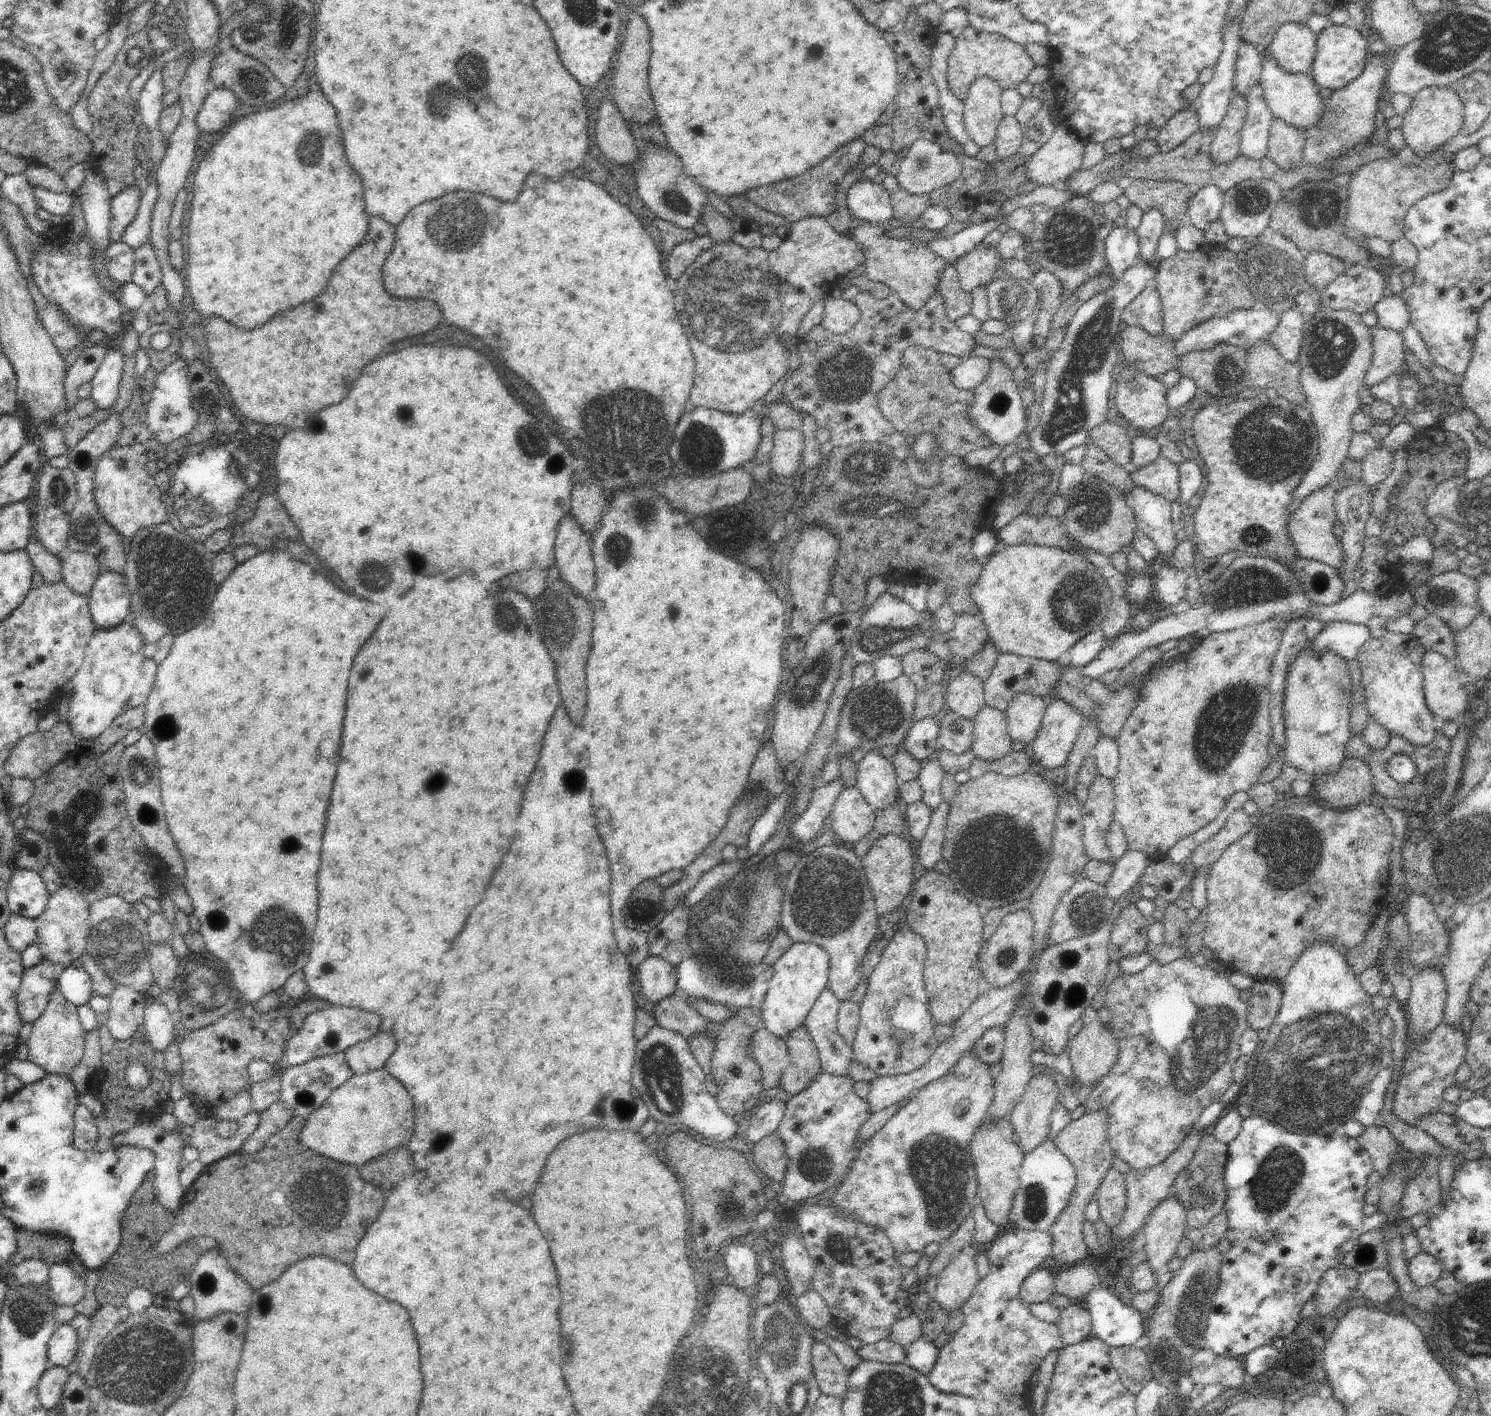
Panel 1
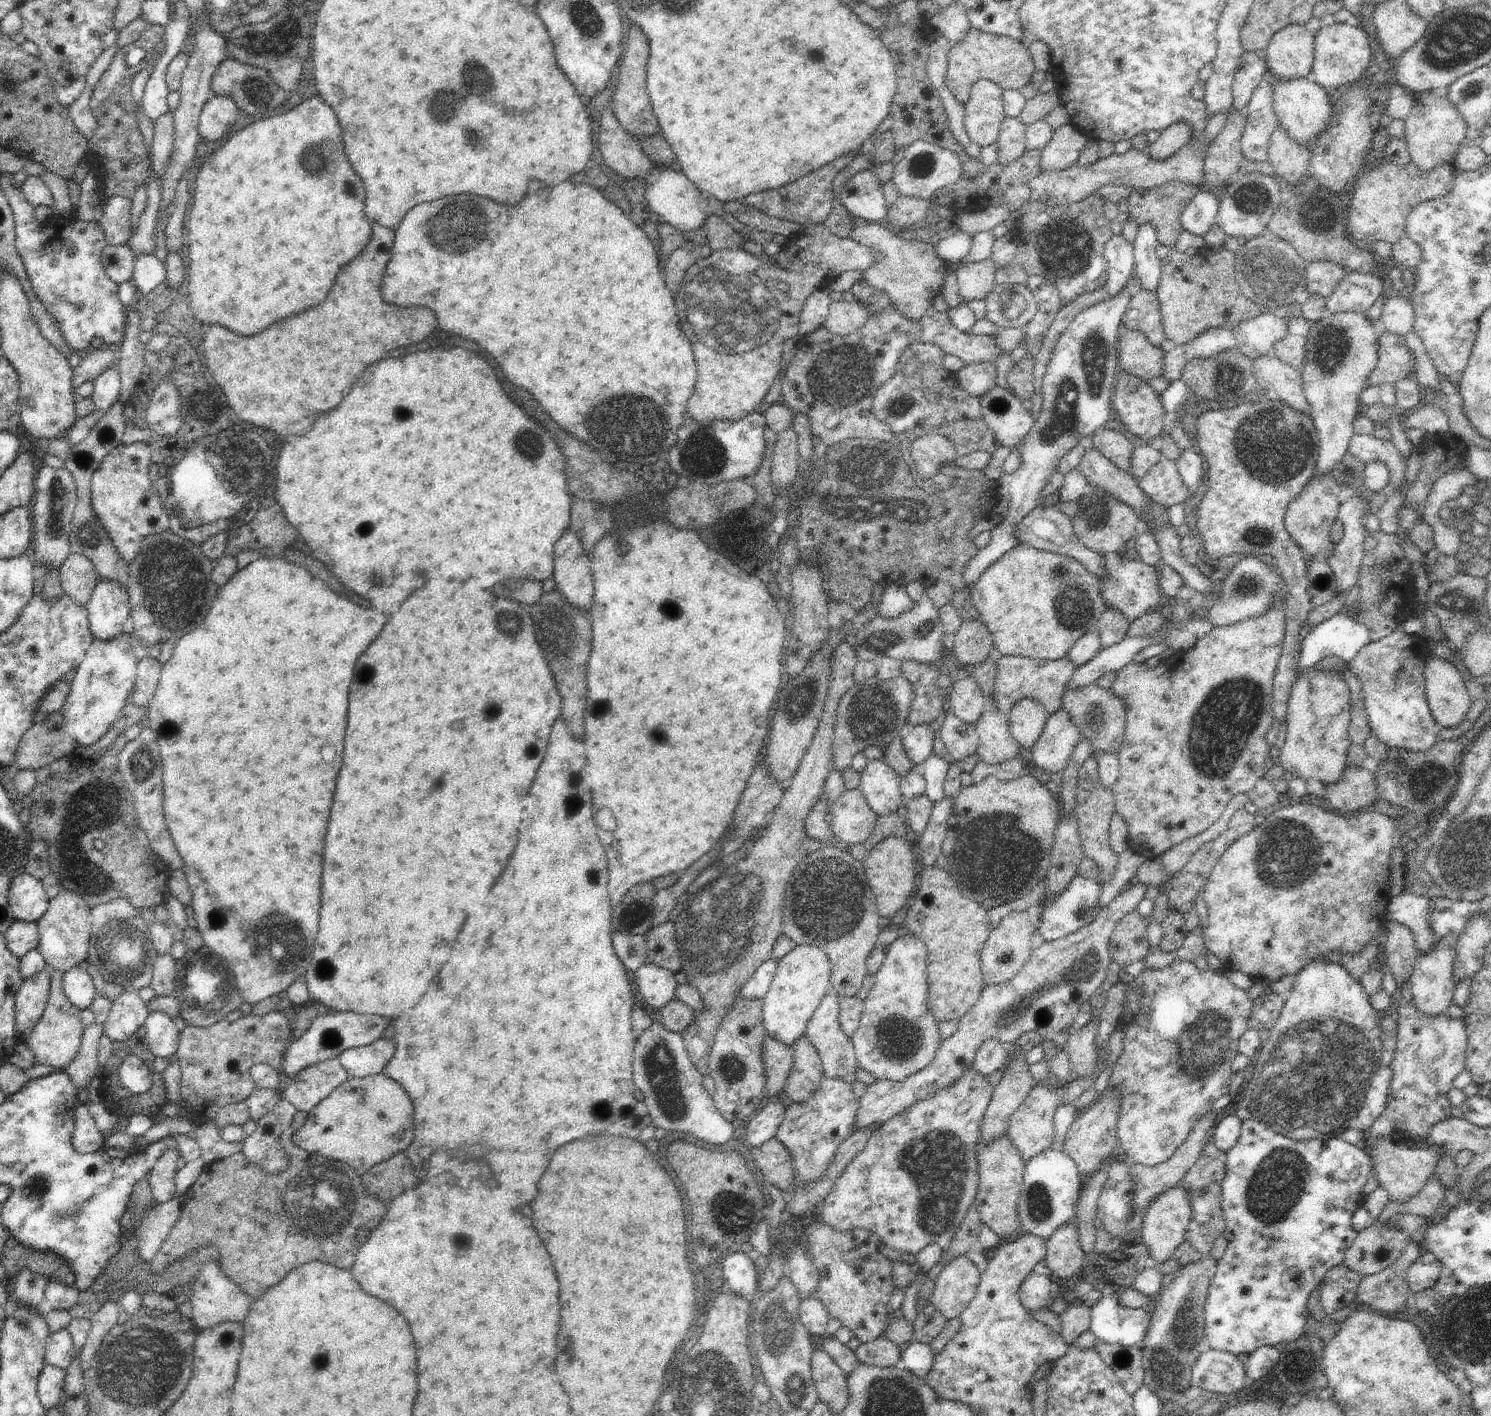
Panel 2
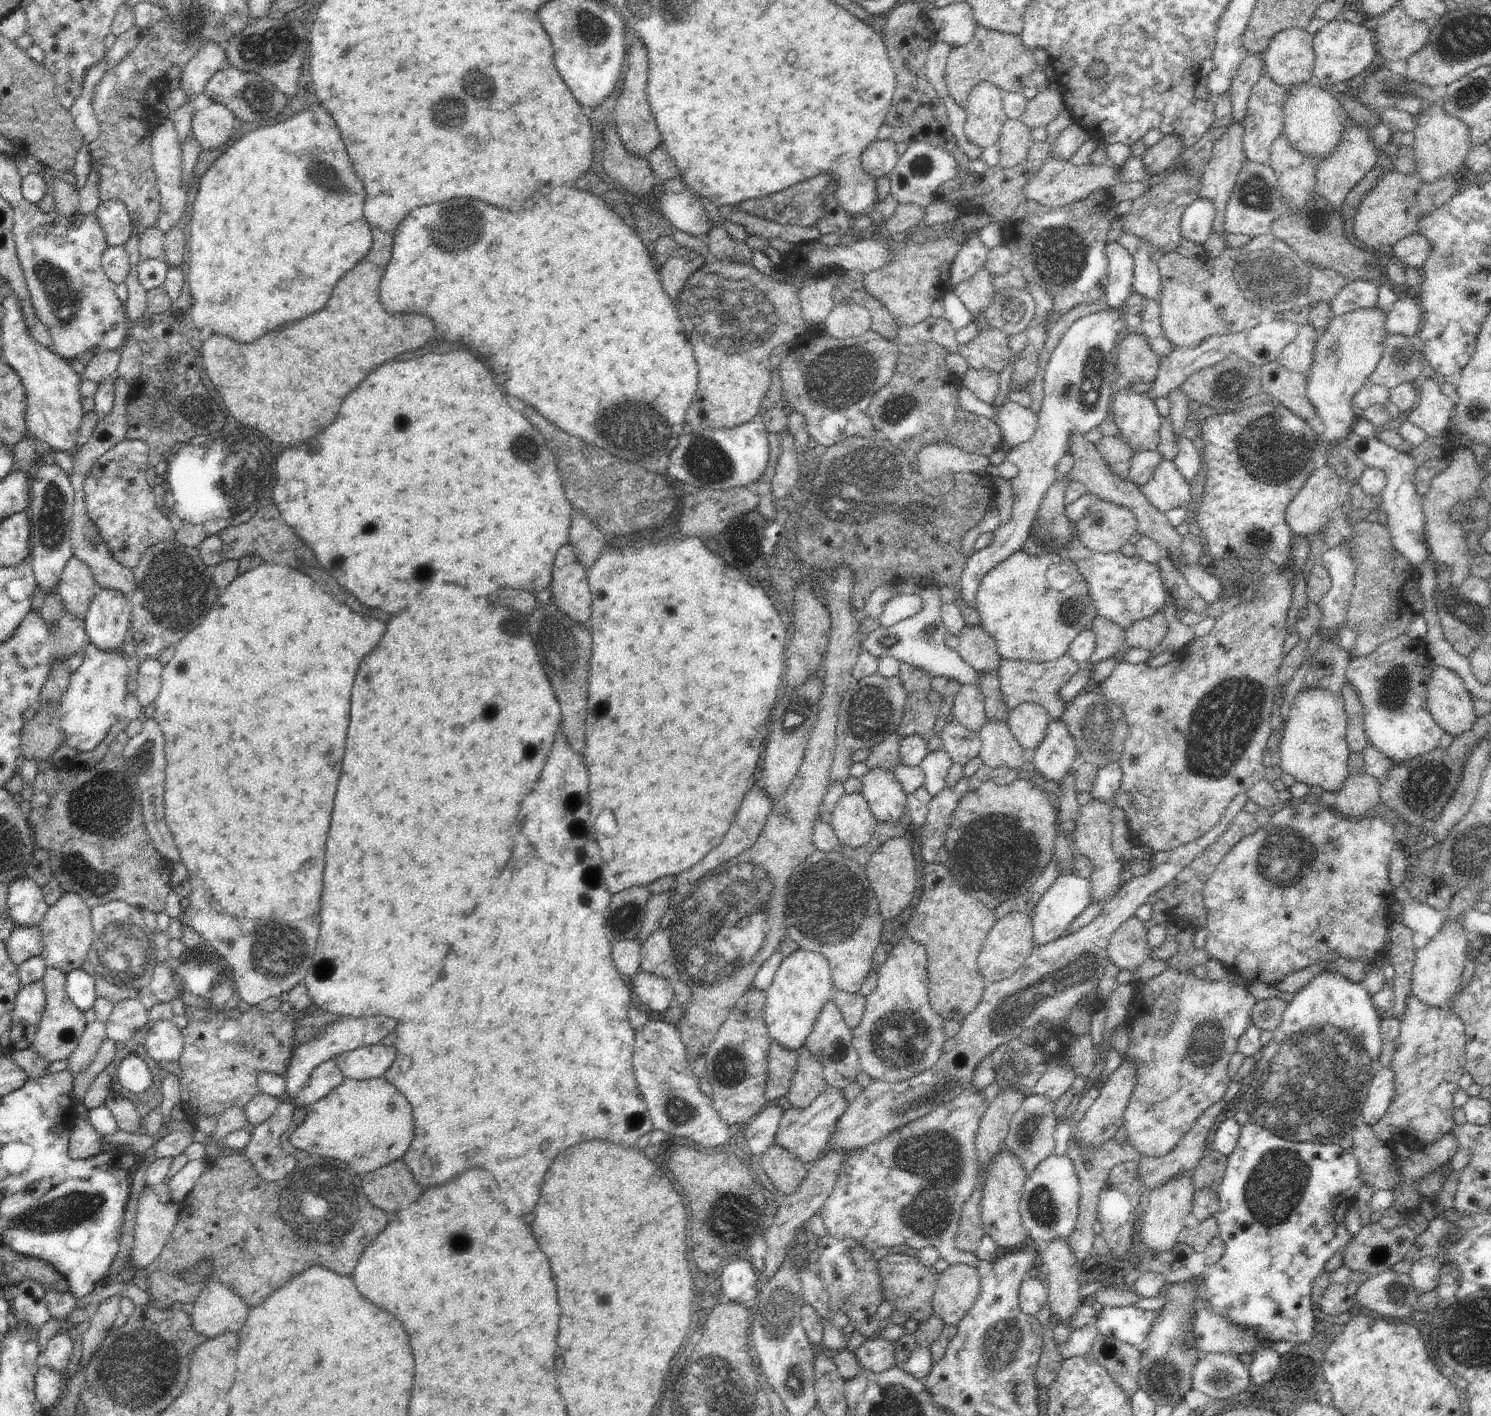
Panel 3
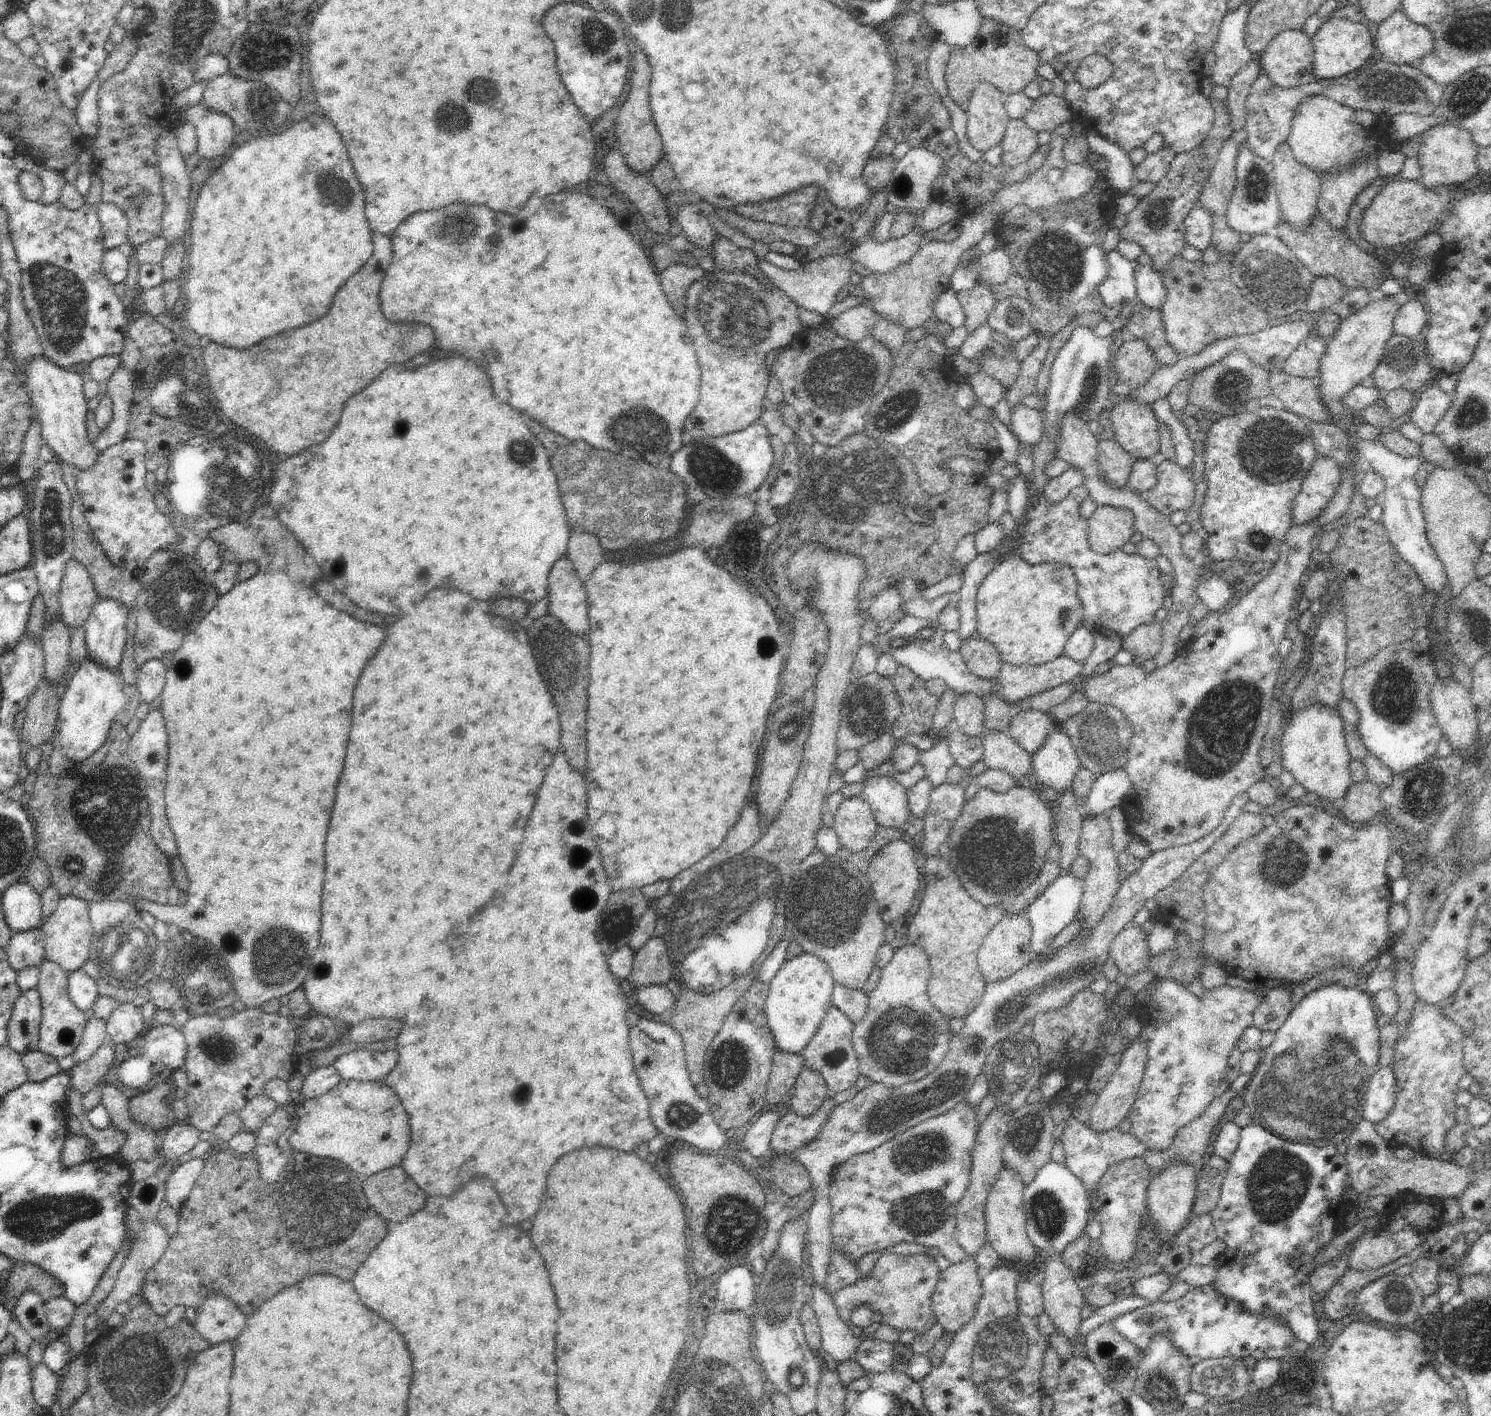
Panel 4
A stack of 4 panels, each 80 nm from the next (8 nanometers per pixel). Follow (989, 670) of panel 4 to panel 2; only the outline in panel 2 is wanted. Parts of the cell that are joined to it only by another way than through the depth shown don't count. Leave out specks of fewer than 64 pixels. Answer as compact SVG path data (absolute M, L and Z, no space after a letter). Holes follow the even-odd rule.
M979 618L974 621L963 621L955 632L955 641L951 656L960 664L975 665L983 663L993 655L994 641L988 627Z

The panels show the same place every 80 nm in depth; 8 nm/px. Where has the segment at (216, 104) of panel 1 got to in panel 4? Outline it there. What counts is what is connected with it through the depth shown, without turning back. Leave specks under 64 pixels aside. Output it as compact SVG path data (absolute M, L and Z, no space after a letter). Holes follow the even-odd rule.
M206 110L196 122L194 128L197 140L197 153L202 159L214 160L224 156L234 143L238 143L238 131L232 118L224 112Z

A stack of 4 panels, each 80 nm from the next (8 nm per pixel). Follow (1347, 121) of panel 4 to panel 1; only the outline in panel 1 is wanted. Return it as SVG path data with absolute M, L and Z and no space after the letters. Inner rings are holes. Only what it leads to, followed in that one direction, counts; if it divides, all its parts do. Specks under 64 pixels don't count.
M1265 52L1263 54L1263 69L1258 85L1265 92L1269 109L1276 119L1282 119L1286 124L1306 134L1306 131L1314 127L1325 113L1325 100L1318 93L1321 87L1316 84L1310 73L1290 74L1268 54Z

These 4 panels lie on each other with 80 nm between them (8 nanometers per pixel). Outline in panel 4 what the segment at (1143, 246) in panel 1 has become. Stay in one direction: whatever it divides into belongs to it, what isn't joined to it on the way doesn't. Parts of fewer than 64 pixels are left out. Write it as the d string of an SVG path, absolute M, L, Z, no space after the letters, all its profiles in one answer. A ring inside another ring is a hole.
M1136 264L1135 286L1137 289L1137 301L1144 306L1162 309L1166 300L1166 288L1161 275L1154 270L1154 266Z

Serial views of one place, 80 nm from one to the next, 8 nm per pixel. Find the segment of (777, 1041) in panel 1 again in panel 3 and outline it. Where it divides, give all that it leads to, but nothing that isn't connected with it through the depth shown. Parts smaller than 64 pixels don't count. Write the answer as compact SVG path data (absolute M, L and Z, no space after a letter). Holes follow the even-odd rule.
M773 1041L770 1044L770 1054L768 1054L768 1079L765 1089L765 1100L772 1102L782 1097L790 1091L790 1082L798 1069L799 1052L788 1050Z

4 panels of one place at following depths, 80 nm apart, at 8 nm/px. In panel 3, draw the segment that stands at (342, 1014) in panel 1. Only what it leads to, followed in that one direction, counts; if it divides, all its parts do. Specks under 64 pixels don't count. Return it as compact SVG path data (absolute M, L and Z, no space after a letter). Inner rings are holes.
M342 1016L336 1022L330 1022L326 1025L325 1030L321 1030L316 1036L313 1036L310 1042L304 1044L296 1043L292 1058L288 1064L288 1069L284 1075L287 1093L285 1099L294 1103L296 1094L300 1092L300 1088L304 1086L310 1079L312 1070L316 1069L322 1062L335 1059L344 1052L354 1051L356 1048L362 1048L369 1045L380 1043L388 1034L392 1034L398 1026L398 1020L392 1018L384 1018L384 1016Z

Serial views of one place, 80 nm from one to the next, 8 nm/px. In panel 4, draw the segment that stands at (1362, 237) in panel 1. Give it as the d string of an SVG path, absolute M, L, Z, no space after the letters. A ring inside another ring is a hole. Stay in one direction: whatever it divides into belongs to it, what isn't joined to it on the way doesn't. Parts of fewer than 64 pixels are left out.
M1398 177L1384 184L1382 190L1372 200L1372 204L1364 210L1364 219L1360 226L1363 241L1376 249L1386 250L1422 238L1430 228L1444 218L1452 203L1453 192L1450 186L1427 188L1418 179L1404 180Z

